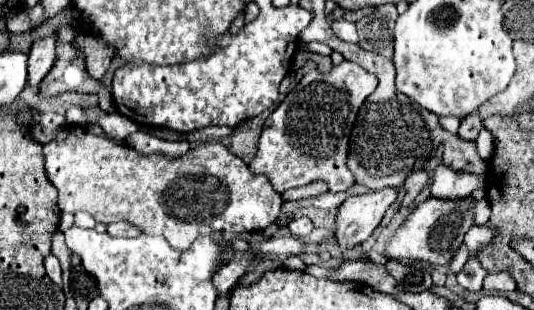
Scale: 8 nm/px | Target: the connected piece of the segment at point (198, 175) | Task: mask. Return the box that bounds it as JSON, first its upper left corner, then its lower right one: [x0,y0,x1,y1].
[43,124,283,250]

